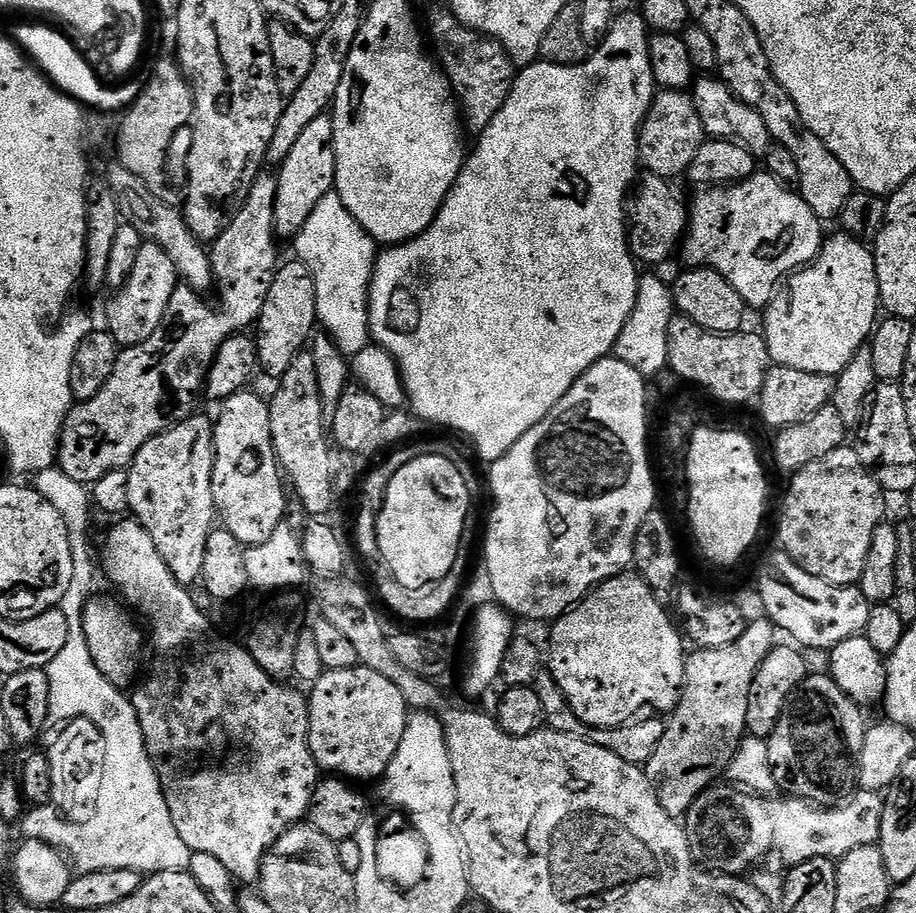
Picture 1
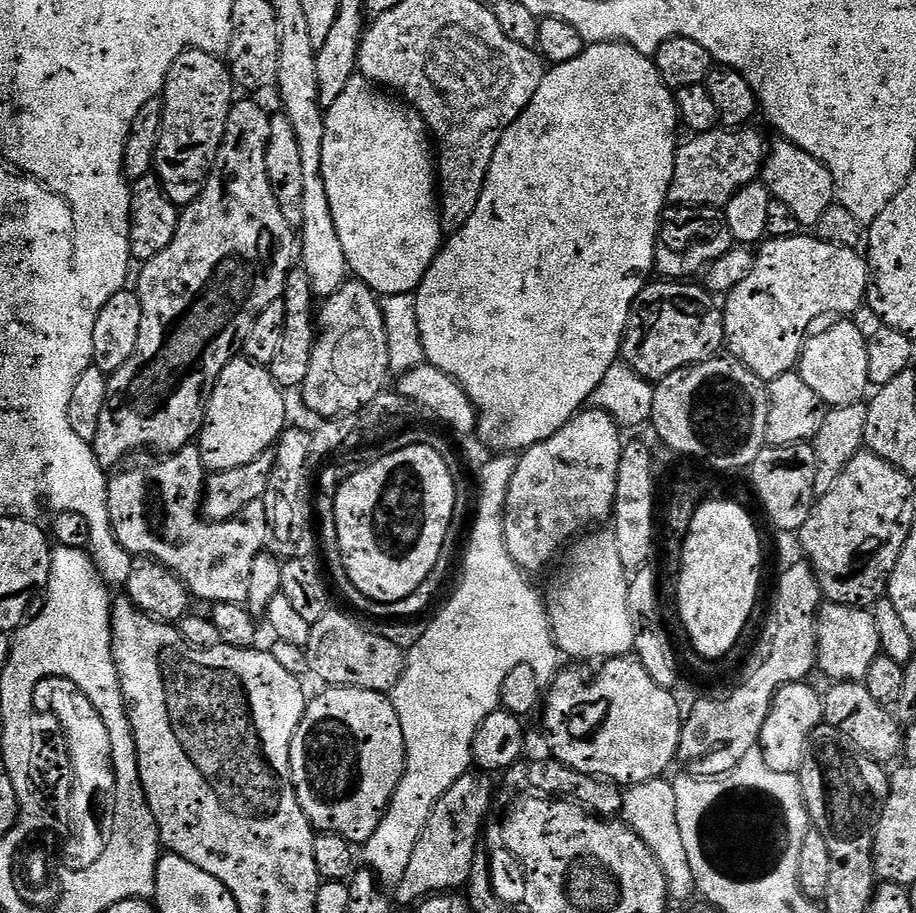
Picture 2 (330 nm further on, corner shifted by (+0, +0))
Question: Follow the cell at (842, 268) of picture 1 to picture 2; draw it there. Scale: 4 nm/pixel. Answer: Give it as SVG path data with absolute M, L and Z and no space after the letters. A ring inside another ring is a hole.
M848 318L832 322L825 332L809 339L804 345L798 371L800 377L822 398L824 403L837 408L847 404L859 404L869 395L868 336ZM869 391L869 392L868 392ZM868 392L868 393L867 393ZM865 395L865 396L864 396Z

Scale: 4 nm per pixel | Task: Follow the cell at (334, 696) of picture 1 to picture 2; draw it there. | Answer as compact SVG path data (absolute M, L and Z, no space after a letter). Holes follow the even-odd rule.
M325 687L324 692L320 692L316 697L307 701L304 717L298 726L298 730L292 739L290 746L290 770L292 771L292 781L294 790L298 794L298 802L306 814L306 818L312 823L313 829L317 833L329 832L338 834L346 838L353 846L362 846L378 830L378 822L382 822L384 811L390 806L394 798L394 790L398 790L398 782L402 782L404 777L404 767L406 766L406 742L402 738L402 722L398 722L398 714L394 710L391 699L383 692L374 690L362 690L361 688L334 688Z

